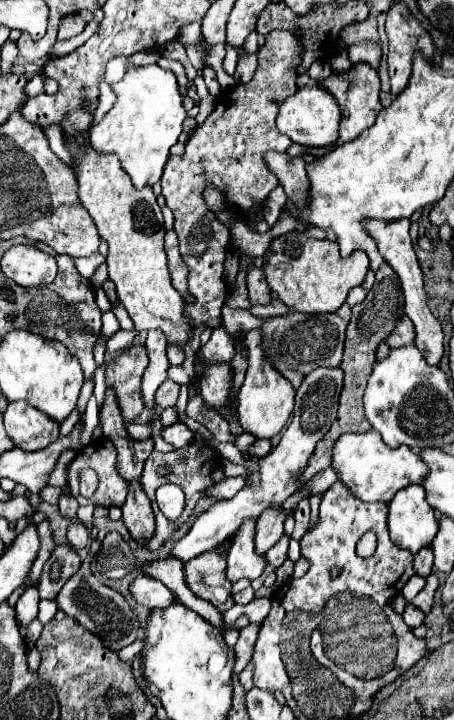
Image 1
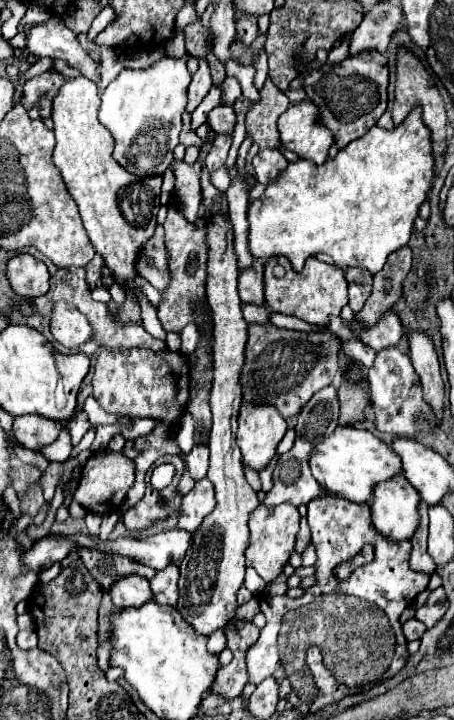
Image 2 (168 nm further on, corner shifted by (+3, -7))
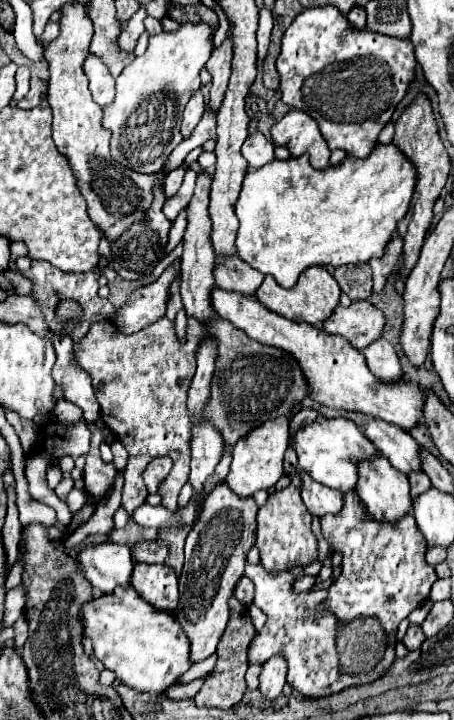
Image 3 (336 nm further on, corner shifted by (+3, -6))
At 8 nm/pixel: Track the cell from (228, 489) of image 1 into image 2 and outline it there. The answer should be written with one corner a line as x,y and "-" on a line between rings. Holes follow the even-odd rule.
204,478
196,482
196,486
186,496
182,496
182,506
178,512
176,528
194,532
200,526
200,522
212,512
212,506
216,506
214,486
208,478

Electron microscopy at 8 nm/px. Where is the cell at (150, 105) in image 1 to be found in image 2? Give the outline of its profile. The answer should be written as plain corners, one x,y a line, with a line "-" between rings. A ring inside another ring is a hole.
166,54
148,68
124,68
118,78
106,86
98,116
114,136
114,160
122,168
138,176
152,176
164,174
172,164
172,152
182,132
182,114
190,82
192,74
186,68
186,58
172,58

